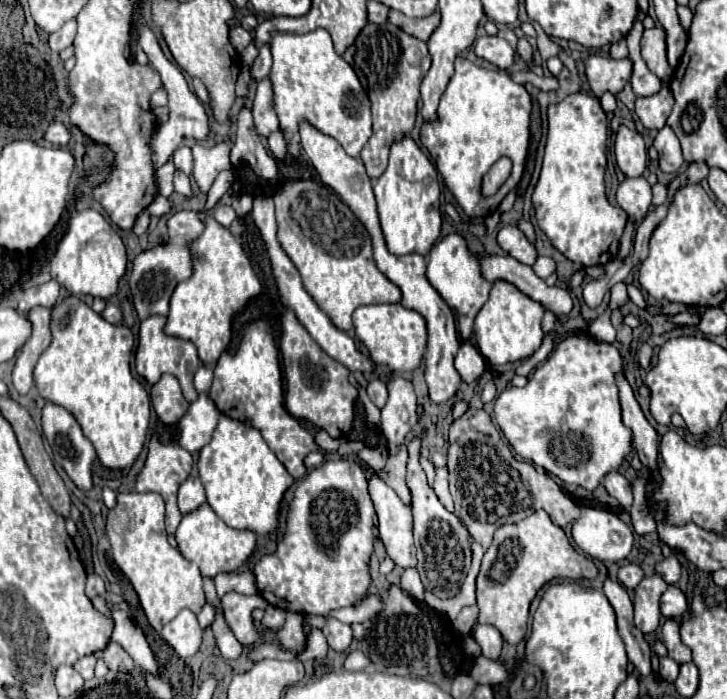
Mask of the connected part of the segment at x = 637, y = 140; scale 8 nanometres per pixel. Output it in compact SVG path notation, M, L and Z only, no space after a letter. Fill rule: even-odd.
M621 127L615 139L615 157L627 177L641 177L647 167L647 147L637 131Z

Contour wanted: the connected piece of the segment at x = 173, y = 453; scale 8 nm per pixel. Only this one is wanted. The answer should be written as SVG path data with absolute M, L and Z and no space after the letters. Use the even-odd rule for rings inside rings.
M157 433L151 435L149 439L149 455L147 455L147 461L143 465L143 471L139 473L137 477L137 491L153 491L153 493L159 493L167 505L167 513L165 513L165 527L167 527L167 533L175 533L179 521L181 521L181 513L177 509L177 491L179 491L179 485L189 477L191 473L191 467L193 467L193 459L191 459L191 453L187 449L183 449L181 445L177 443L169 443L169 445L163 445L157 437Z

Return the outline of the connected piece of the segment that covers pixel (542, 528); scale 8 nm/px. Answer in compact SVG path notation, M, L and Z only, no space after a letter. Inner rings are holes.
M539 509L519 523L503 525L495 531L491 547L485 551L477 575L477 607L479 623L489 623L499 629L511 645L523 641L527 631L529 605L537 591L551 579L595 579L597 567L585 553L577 553L565 531L557 527L549 515Z

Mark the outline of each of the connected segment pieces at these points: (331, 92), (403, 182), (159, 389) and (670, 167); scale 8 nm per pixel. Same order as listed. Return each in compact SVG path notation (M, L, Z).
M323 29L305 35L273 33L271 55L275 113L285 131L289 153L297 155L301 149L297 127L299 121L305 119L321 133L337 139L347 149L347 155L359 157L361 147L371 137L371 103L351 65L335 53L331 35Z
M405 137L403 141L391 145L389 165L385 173L373 181L373 191L377 197L377 213L387 249L393 255L427 255L441 233L441 191L433 163L411 137Z
M165 373L151 387L151 403L157 417L167 425L175 425L177 421L181 421L181 417L189 407L189 403L183 399L179 381L169 373Z
M663 127L655 141L653 141L655 149L659 151L659 169L667 175L673 175L681 169L683 165L683 157L681 157L681 147L679 147L679 139L675 137L675 133L671 131L671 127Z

